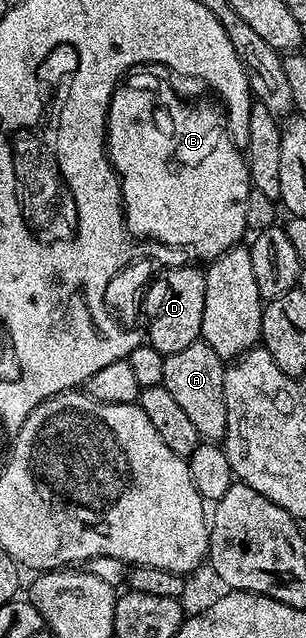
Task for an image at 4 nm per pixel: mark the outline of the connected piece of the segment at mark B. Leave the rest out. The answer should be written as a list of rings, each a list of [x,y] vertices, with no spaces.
[[[132,71],[112,92],[108,108],[106,148],[108,159],[120,179],[124,198],[124,223],[133,238],[149,237],[160,245],[189,249],[204,263],[237,248],[249,232],[246,223],[250,190],[244,154],[230,139],[221,110],[212,105],[187,105],[166,82],[152,71]]]

